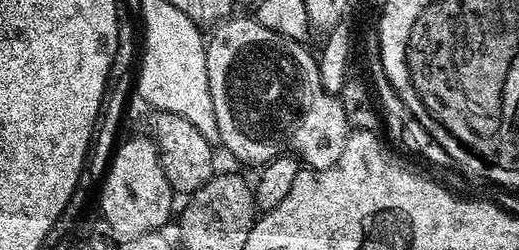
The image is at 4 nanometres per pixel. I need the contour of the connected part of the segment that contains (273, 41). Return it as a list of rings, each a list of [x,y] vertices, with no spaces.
[[[232,16],[210,32],[205,49],[208,90],[215,109],[215,134],[224,148],[235,159],[255,168],[288,154],[301,156],[304,165],[315,170],[333,166],[346,145],[349,125],[341,101],[323,87],[316,55],[311,54],[304,43],[267,30],[251,16]]]

